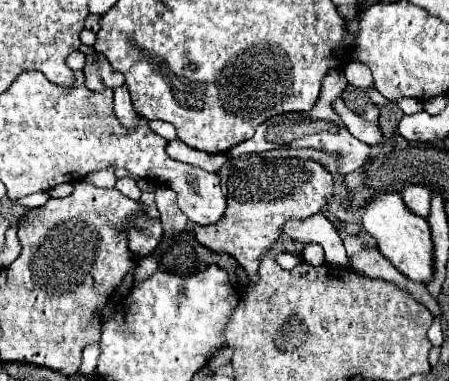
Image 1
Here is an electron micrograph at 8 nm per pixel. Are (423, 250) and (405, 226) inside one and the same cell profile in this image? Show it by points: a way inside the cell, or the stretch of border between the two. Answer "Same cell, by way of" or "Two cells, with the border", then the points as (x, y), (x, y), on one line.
Same cell, by way of (416, 237)

